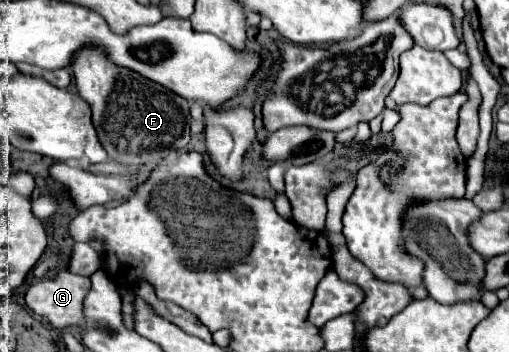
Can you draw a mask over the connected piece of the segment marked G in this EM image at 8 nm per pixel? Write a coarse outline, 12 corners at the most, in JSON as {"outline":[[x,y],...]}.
{"outline":[[60,270],[26,306],[58,330],[84,324],[88,278]]}

